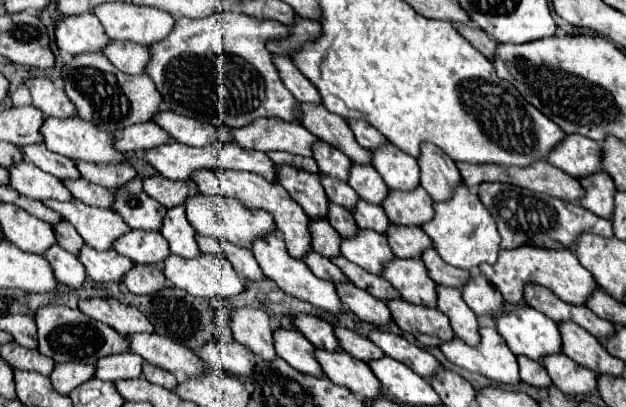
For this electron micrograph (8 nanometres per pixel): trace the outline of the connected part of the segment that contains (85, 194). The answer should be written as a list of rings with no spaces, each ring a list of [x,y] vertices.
[[[77,179],[77,181],[63,181],[65,187],[73,193],[75,199],[83,201],[85,205],[93,205],[93,207],[103,207],[103,209],[113,209],[113,191],[101,187],[101,185],[93,185],[87,183],[85,179]]]

